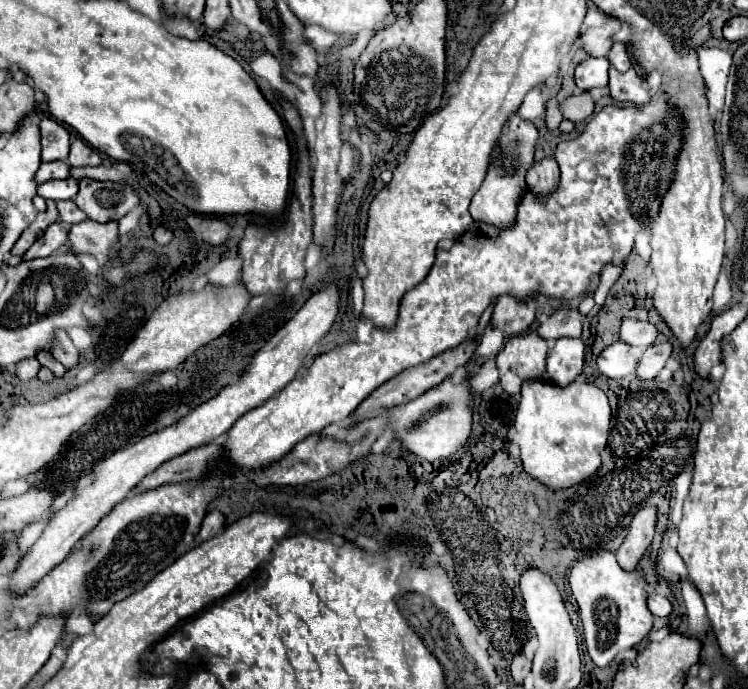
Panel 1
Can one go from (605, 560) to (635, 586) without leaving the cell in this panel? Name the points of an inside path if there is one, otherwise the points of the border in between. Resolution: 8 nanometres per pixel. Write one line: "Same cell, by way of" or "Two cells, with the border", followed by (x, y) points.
Same cell, by way of (628, 579)

